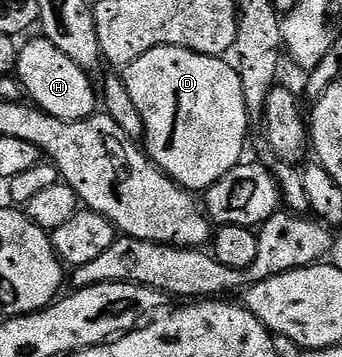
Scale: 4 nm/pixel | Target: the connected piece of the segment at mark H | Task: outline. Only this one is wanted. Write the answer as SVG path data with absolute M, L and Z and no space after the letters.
M36 36L32 42L24 41L20 45L17 77L23 83L26 97L57 120L85 120L96 113L97 90L96 87L95 90L91 87L91 82L87 79L90 78L88 71L73 64L73 60L65 56L65 52L53 48L53 44L47 38Z

